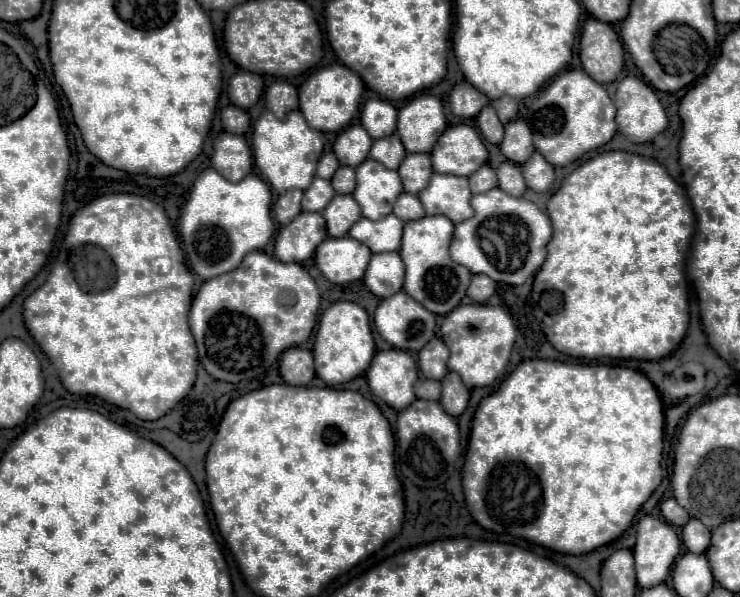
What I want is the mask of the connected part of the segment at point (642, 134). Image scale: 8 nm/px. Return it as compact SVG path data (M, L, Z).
M624 77L618 83L616 89L616 123L618 123L618 131L632 143L650 143L658 133L662 133L668 127L668 117L666 111L660 103L660 99L656 97L654 89L644 83L640 77Z

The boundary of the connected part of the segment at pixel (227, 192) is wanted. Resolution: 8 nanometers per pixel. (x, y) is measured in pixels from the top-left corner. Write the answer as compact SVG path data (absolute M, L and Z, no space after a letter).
M216 169L200 173L180 217L180 237L192 271L206 281L234 271L246 253L264 249L276 229L270 205L272 191L268 183L254 173L238 183L224 179Z

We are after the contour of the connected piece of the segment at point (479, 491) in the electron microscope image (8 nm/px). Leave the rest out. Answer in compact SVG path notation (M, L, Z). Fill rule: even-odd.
M550 359L522 361L498 391L482 399L474 415L462 469L466 505L488 531L510 533L558 553L590 553L620 537L660 485L664 423L660 395L640 371Z

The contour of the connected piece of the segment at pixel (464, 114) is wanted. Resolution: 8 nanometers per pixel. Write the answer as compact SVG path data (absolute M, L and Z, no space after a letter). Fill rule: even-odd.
M458 83L450 93L450 109L456 117L462 119L476 117L476 113L480 113L480 109L488 103L490 99L484 97L484 93L480 93L476 87L468 83Z

